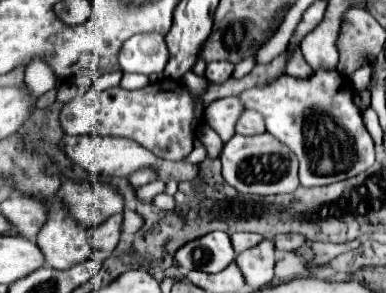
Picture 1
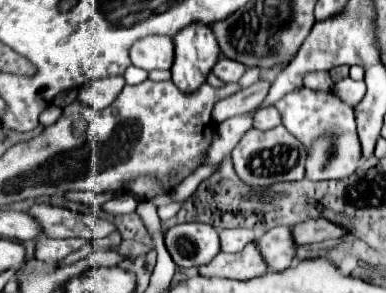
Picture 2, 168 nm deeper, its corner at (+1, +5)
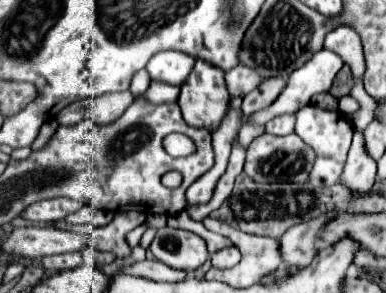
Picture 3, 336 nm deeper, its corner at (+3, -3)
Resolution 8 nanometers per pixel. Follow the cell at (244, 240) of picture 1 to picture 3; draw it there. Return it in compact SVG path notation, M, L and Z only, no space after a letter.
M225 248L213 254L213 266L215 268L233 268L241 260L241 252L237 248Z

